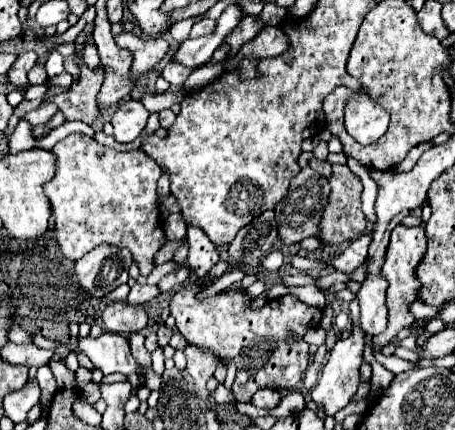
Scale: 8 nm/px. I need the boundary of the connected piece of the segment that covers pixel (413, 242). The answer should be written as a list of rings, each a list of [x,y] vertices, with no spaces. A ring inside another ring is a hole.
[[[397,225],[397,229],[393,229],[391,233],[391,243],[387,249],[387,259],[383,265],[383,277],[389,283],[387,289],[387,309],[389,309],[389,325],[385,329],[385,333],[381,333],[379,337],[373,337],[373,345],[377,351],[381,351],[403,327],[411,327],[415,317],[409,313],[407,305],[411,301],[417,299],[417,289],[421,287],[421,283],[415,277],[415,267],[419,265],[419,261],[423,259],[427,249],[427,241],[425,241],[425,229],[423,227],[407,227],[407,225]]]

